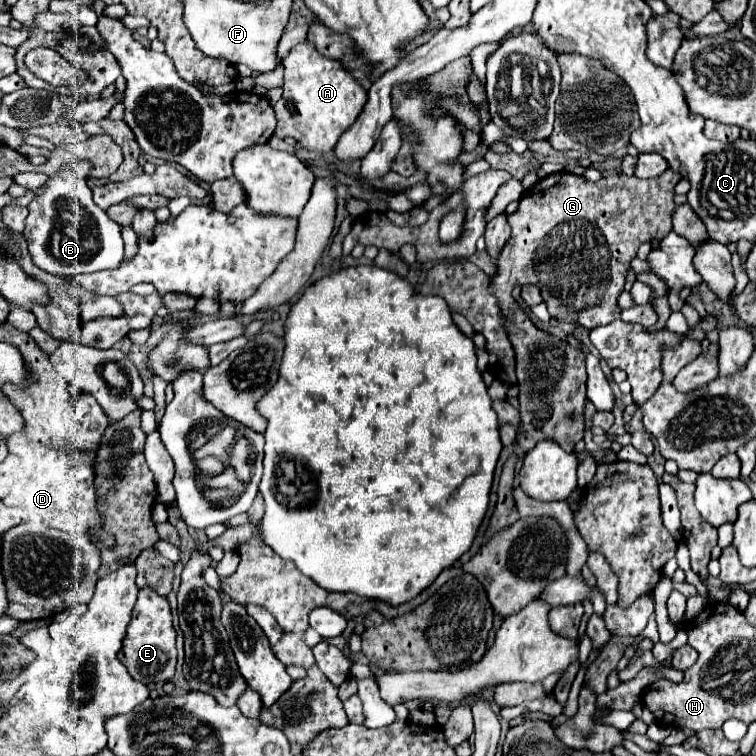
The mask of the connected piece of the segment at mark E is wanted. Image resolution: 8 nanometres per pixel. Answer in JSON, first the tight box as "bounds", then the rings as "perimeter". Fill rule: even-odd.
{"bounds":[119,588,177,684],"perimeter":[[[141,588],[137,604],[133,608],[133,618],[127,626],[127,636],[123,648],[119,650],[119,660],[127,666],[129,674],[143,684],[171,682],[175,676],[177,650],[175,650],[175,628],[171,618],[171,608],[167,598],[159,596],[155,590]]]}

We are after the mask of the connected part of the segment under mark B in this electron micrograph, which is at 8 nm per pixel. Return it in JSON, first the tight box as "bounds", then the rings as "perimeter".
{"bounds":[23,162,123,276],"perimeter":[[[89,162],[77,166],[63,166],[53,178],[37,188],[35,200],[29,204],[29,216],[25,218],[23,236],[29,244],[33,262],[55,276],[81,276],[115,268],[123,258],[121,226],[113,222],[105,210],[101,210],[87,186]]]}

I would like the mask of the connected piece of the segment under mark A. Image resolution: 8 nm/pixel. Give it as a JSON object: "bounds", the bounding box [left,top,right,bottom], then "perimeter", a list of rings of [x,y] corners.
{"bounds":[275,42,367,154],"perimeter":[[[301,42],[293,46],[289,54],[283,58],[283,66],[285,66],[285,86],[283,86],[283,98],[275,104],[275,116],[277,116],[275,136],[297,138],[301,146],[317,154],[333,150],[339,136],[355,122],[355,116],[361,114],[367,102],[367,90],[345,70],[345,66],[339,60],[319,54],[311,42]]]}

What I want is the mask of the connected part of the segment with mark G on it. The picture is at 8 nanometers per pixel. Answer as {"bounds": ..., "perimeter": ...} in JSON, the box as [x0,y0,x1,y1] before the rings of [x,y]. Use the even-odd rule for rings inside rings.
{"bounds":[499,172,683,330],"perimeter":[[[559,172],[539,180],[525,192],[517,212],[507,218],[511,238],[499,256],[499,278],[507,278],[507,286],[511,286],[511,282],[537,284],[549,314],[557,320],[565,320],[587,330],[617,320],[621,314],[617,296],[623,292],[625,274],[637,248],[643,242],[665,238],[671,232],[671,216],[677,208],[673,202],[673,190],[681,178],[683,176],[679,172],[663,172],[661,176],[647,180],[613,174],[603,176],[599,182],[587,182],[583,176]],[[601,234],[607,242],[609,254],[601,254]]]}

